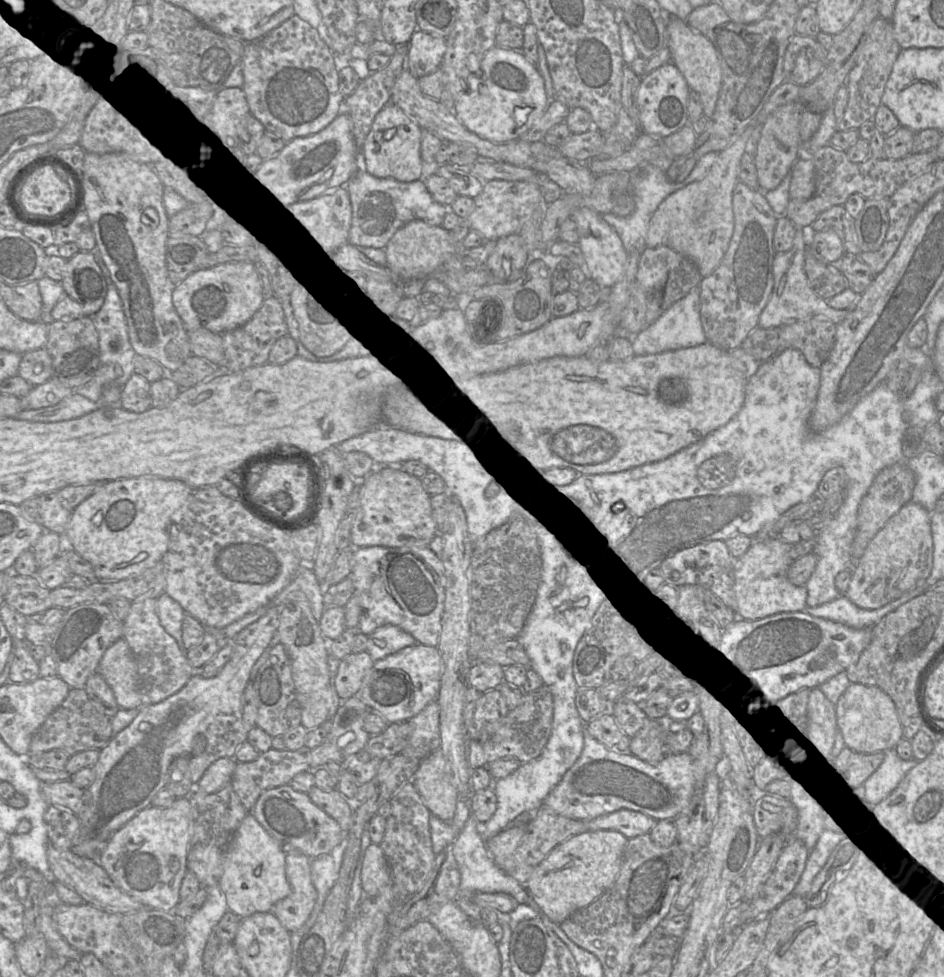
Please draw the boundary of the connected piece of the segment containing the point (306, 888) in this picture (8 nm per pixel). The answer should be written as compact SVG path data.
M291 851L285 857L286 877L291 892L272 907L271 912L289 932L297 931L308 919L317 899L310 875L311 858Z

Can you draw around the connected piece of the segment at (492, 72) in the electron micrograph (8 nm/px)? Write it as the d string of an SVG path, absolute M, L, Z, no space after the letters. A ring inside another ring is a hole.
M497 45L484 55L480 70L468 78L468 88L455 101L453 112L470 132L492 143L517 140L548 105L544 80L522 51Z

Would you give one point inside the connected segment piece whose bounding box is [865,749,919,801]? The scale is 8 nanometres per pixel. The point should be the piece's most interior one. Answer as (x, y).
(889, 774)

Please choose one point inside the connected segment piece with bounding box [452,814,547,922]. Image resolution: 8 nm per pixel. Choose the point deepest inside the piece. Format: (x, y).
(479, 874)

